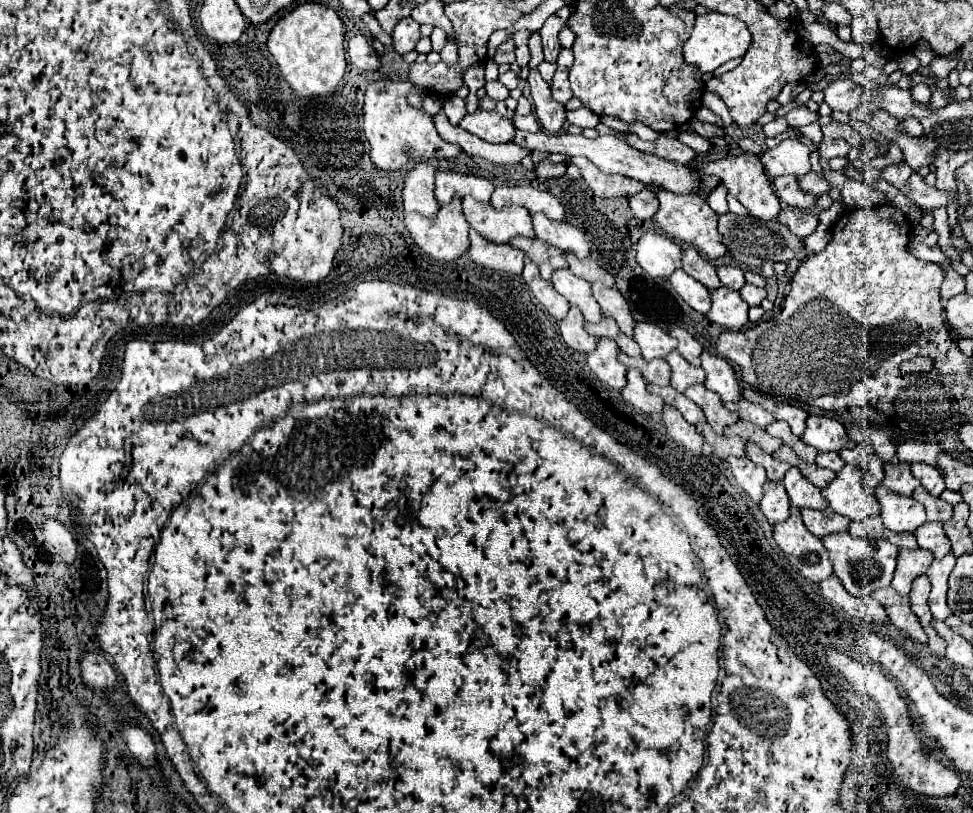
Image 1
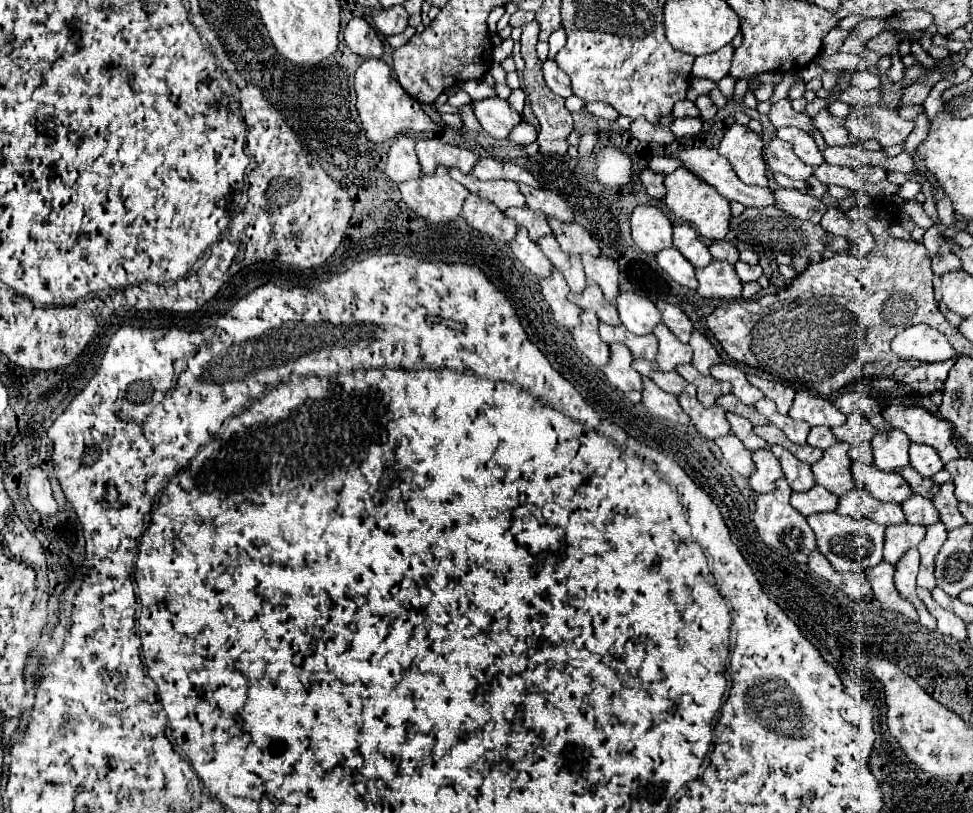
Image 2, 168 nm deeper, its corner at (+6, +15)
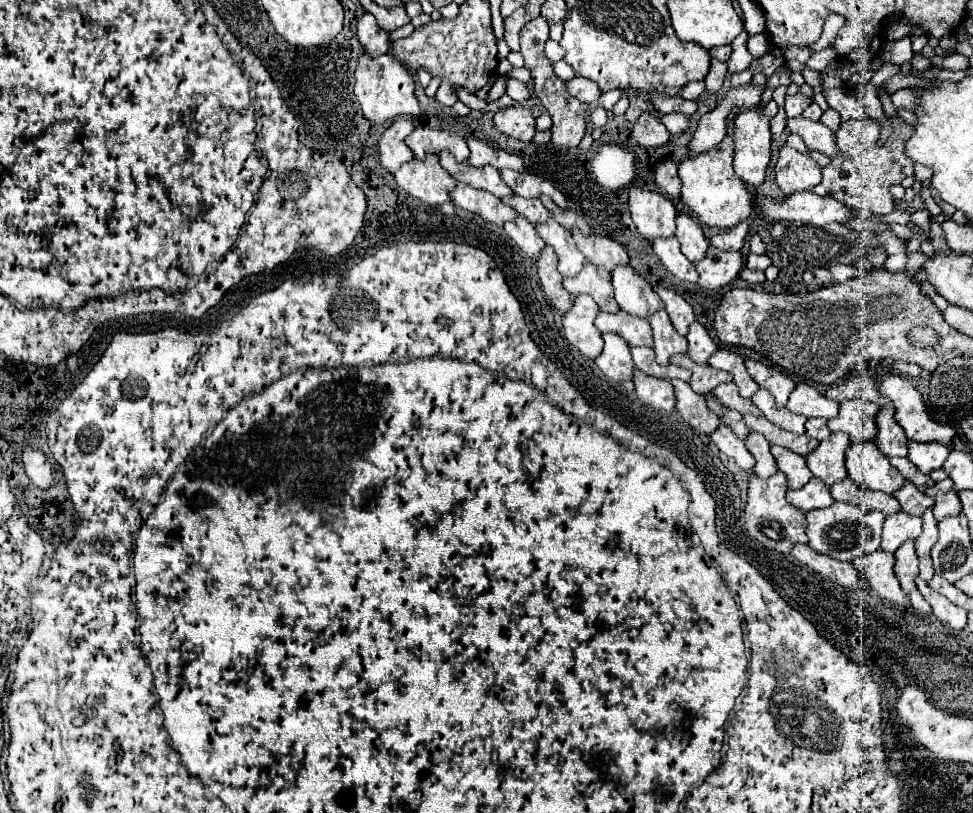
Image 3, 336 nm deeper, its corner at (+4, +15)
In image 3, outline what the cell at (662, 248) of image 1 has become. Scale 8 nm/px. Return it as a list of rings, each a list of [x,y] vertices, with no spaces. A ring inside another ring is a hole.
[[[630,188],[630,214],[644,240],[670,238],[674,234],[674,204],[658,192]]]

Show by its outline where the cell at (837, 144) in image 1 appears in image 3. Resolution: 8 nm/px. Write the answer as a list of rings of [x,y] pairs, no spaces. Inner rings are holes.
[[[802,94],[786,96],[786,104],[784,104],[786,118],[798,118],[810,102],[812,102],[812,100],[810,100],[810,98],[806,98],[806,96],[802,96]]]

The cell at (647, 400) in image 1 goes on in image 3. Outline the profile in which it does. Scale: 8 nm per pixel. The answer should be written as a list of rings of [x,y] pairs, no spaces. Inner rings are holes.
[[[616,334],[604,336],[604,350],[596,358],[598,368],[608,380],[626,382],[634,378],[634,364],[630,358],[630,344]]]

